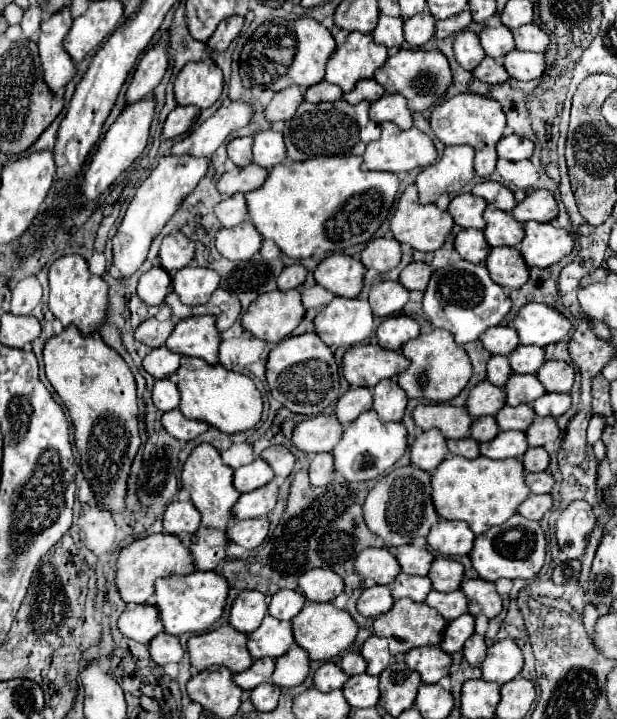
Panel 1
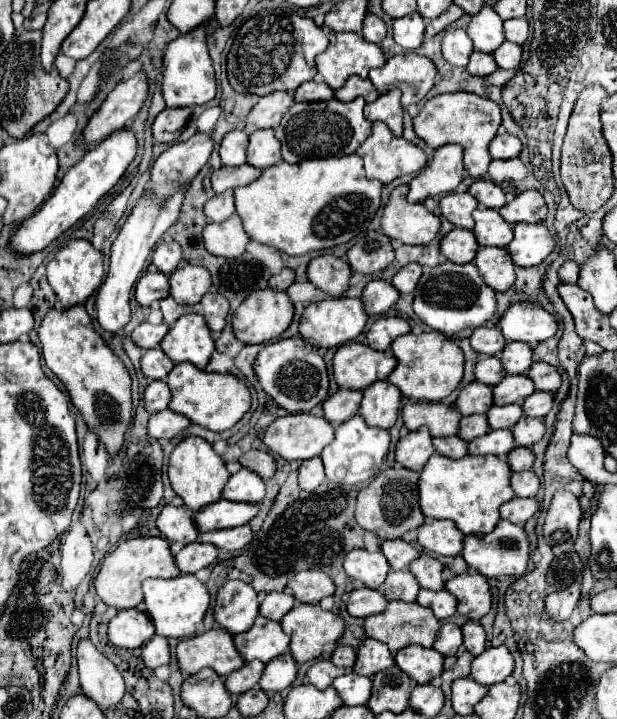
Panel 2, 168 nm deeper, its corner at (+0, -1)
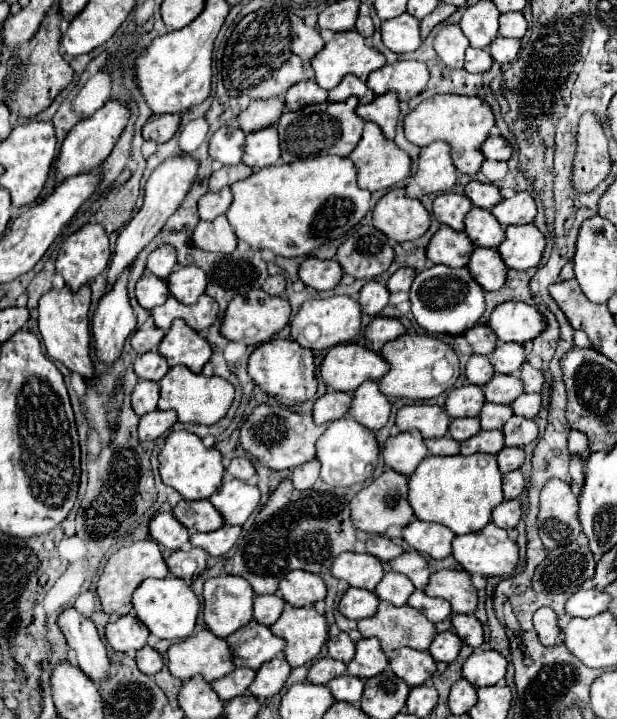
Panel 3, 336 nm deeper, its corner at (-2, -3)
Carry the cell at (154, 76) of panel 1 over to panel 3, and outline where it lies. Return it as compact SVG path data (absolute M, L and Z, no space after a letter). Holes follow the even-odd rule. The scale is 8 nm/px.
M108 102L104 104L94 116L78 122L66 136L66 140L62 142L60 154L56 158L56 176L58 178L70 178L70 176L78 176L78 174L90 174L96 172L98 166L108 158L108 154L112 152L116 140L120 138L126 122L128 122L130 110L126 104L122 102Z

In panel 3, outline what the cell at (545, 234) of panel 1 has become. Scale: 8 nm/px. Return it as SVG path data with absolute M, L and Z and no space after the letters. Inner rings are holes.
M526 224L526 226L508 226L506 240L498 246L498 252L506 268L528 270L532 266L538 266L544 248L546 240L542 232L534 224Z

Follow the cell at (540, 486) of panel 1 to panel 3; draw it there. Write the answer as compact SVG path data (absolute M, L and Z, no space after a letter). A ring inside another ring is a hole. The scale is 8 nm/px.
M520 470L508 472L502 476L502 488L504 488L504 500L514 500L526 490L526 480Z

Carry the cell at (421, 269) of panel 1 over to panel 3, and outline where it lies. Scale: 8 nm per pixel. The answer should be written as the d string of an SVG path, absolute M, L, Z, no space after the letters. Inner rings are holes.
M400 268L400 270L396 270L390 276L390 280L388 280L388 290L390 292L398 292L398 290L408 292L414 276L416 276L416 270L414 268Z

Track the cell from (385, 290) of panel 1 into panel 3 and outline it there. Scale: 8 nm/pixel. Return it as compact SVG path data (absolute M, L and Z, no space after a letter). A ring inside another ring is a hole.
M376 280L366 282L366 284L362 286L360 298L358 298L360 308L362 308L362 314L378 316L380 310L382 310L384 306L388 306L388 296L390 296L388 288L382 286L380 282L376 282Z

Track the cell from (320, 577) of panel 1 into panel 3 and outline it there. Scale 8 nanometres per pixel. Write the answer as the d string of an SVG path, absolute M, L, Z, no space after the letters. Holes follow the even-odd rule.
M304 570L288 572L280 580L278 590L290 606L312 606L316 600L324 600L326 596L326 584L322 578Z

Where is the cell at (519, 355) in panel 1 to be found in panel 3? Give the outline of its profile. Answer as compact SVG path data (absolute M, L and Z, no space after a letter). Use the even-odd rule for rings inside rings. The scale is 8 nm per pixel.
M500 342L494 352L488 356L494 370L500 374L514 374L524 362L524 348L522 344L504 344Z

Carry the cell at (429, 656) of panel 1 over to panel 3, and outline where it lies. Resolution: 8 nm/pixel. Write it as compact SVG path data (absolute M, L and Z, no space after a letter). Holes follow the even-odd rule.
M412 648L396 650L388 662L392 672L408 686L420 686L436 672L436 662L430 652L418 652Z

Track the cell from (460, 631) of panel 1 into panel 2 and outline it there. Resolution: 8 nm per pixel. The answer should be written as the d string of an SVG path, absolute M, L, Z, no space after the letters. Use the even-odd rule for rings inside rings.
M442 624L434 648L442 654L442 656L454 656L458 652L458 648L462 646L462 628L456 624Z

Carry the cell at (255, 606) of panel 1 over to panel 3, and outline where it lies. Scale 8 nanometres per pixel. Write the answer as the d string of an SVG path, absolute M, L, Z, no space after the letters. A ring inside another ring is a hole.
M216 576L208 578L204 582L204 602L202 602L202 614L208 630L220 638L230 636L244 624L252 620L252 602L254 602L254 592L252 586L240 578L240 576Z

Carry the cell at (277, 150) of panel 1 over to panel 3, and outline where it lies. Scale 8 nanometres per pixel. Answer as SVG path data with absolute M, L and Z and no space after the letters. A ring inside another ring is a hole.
M274 126L262 128L258 132L250 132L246 136L246 160L242 156L242 162L250 166L252 170L272 166L280 162L280 140Z

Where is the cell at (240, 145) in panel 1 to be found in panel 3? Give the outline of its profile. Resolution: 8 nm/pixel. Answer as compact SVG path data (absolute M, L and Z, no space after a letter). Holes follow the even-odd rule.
M222 126L210 138L210 156L226 166L238 164L244 152L244 132L236 126Z

